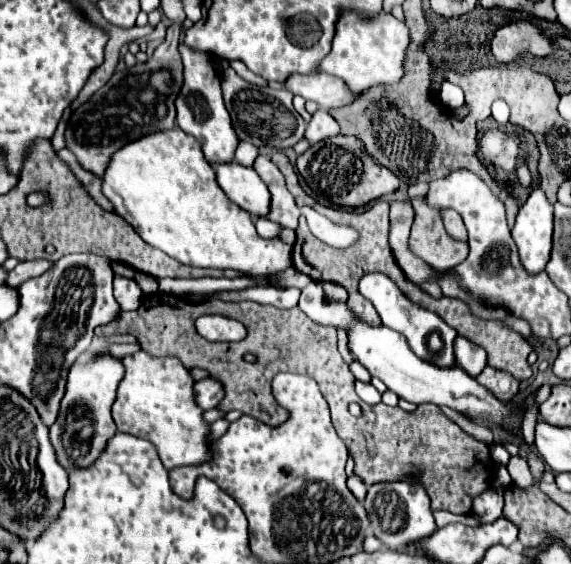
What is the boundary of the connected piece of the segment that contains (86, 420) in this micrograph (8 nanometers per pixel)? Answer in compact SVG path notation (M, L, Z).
M86 355L82 359L78 359L68 373L68 385L66 385L66 397L60 403L60 413L56 423L50 427L50 443L54 445L54 453L58 457L58 463L64 469L82 469L82 467L90 467L100 455L102 449L106 449L106 441L110 441L110 437L114 437L116 433L116 425L112 421L110 415L110 407L114 403L116 397L116 387L124 377L124 367L120 365L120 361L116 361L114 357L92 357Z

